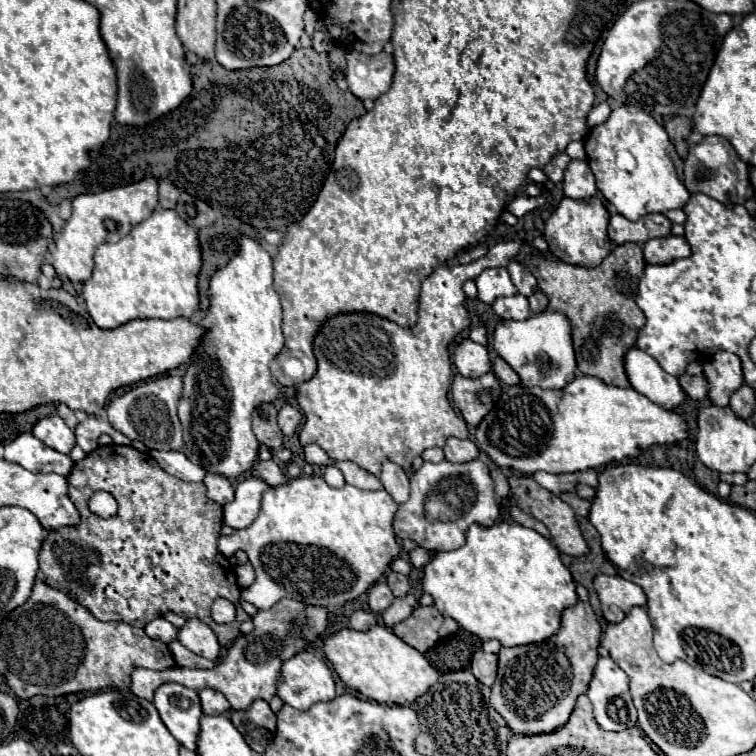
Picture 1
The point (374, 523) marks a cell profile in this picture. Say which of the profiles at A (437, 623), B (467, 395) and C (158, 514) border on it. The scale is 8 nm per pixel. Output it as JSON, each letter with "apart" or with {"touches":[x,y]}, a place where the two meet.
{"A":"apart","B":"apart","C":{"touches":[219,550]}}

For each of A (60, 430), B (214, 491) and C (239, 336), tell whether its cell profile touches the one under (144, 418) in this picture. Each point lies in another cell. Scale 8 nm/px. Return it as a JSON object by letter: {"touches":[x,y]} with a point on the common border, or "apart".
{"A":"apart","B":"apart","C":{"touches":[178,415]}}

